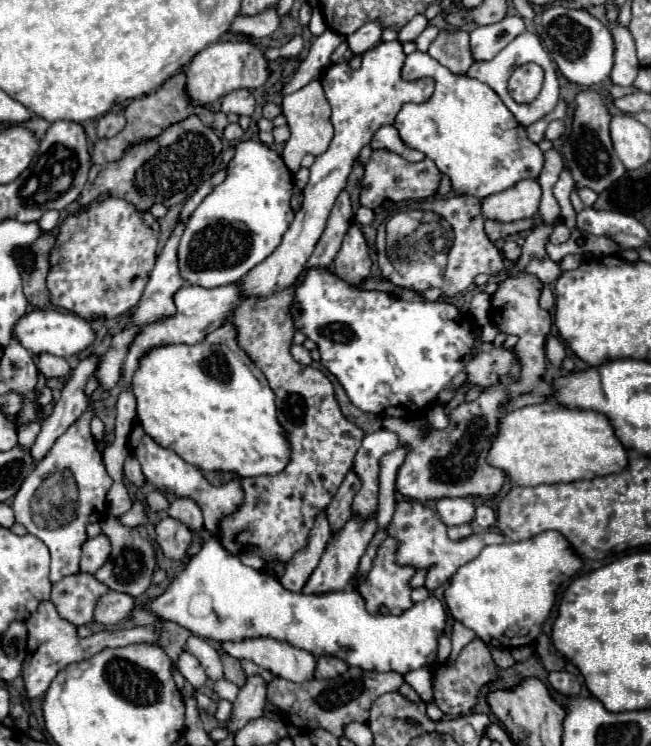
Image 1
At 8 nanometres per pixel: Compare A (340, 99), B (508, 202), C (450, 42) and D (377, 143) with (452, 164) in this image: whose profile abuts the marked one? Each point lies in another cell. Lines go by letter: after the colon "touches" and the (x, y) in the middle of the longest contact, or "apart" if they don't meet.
A: touches (413, 78)
B: touches (509, 187)
C: touches (443, 65)
D: touches (405, 142)

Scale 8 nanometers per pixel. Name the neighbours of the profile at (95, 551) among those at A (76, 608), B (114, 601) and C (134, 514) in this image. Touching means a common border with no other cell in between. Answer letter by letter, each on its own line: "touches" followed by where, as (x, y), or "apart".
A: touches (86, 572)
B: apart
C: apart

